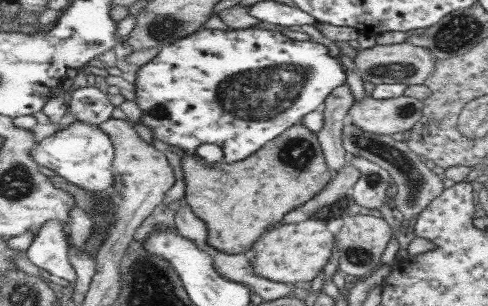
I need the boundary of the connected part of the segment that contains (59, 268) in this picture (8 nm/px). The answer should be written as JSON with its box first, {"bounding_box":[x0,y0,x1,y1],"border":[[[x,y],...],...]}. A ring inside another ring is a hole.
{"bounding_box":[25,219,78,286],"border":[[[59,219],[48,220],[25,252],[28,260],[52,276],[69,280],[74,286],[78,280],[71,262],[69,234]]]}

